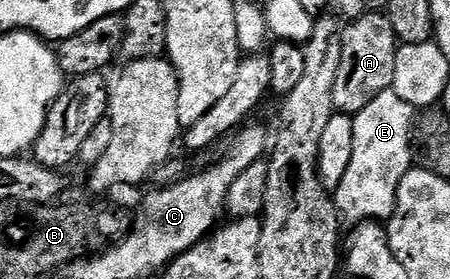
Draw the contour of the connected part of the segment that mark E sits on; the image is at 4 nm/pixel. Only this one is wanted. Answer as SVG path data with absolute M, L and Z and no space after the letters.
M392 90L379 94L366 106L362 112L354 117L354 128L357 131L354 144L351 166L347 168L347 174L343 174L341 184L335 189L335 200L342 213L349 212L353 222L361 222L366 219L368 212L374 212L377 216L392 217L397 210L397 195L399 184L409 169L415 164L415 110L399 94Z

